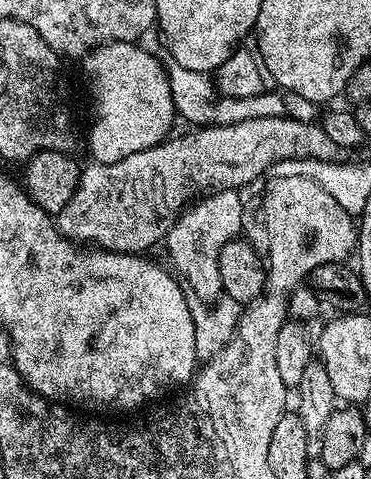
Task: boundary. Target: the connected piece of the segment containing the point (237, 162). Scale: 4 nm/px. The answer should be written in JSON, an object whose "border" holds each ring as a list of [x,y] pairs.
{"border":[[[284,115],[277,117],[255,117],[253,121],[237,121],[233,125],[221,125],[220,127],[200,127],[198,129],[187,129],[184,135],[176,134],[174,137],[168,138],[162,143],[158,143],[156,147],[149,149],[141,149],[141,153],[129,153],[129,157],[125,157],[121,161],[113,161],[112,163],[96,163],[88,162],[88,167],[84,166],[79,172],[79,184],[73,193],[73,197],[69,201],[69,205],[65,205],[65,209],[61,209],[57,216],[57,226],[60,235],[65,239],[70,239],[79,245],[94,245],[96,248],[105,251],[125,251],[128,253],[147,253],[147,250],[154,245],[155,242],[162,240],[167,234],[168,227],[175,222],[177,216],[188,206],[189,200],[192,198],[191,191],[195,191],[200,187],[200,192],[207,193],[212,191],[221,191],[224,189],[243,189],[246,183],[251,183],[254,179],[259,178],[270,170],[272,164],[285,159],[320,159],[321,161],[329,161],[335,159],[337,148],[333,140],[324,133],[322,126],[314,123],[302,123],[293,120]]]}

